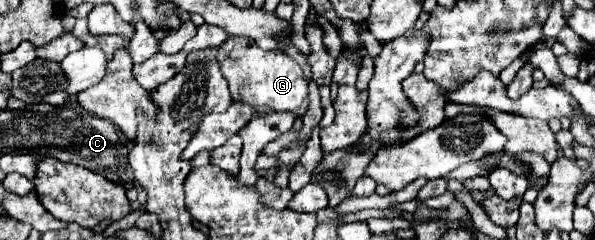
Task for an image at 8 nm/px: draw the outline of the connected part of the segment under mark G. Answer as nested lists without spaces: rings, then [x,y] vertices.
[[[233,42],[227,46],[233,52],[227,52],[223,58],[223,76],[229,82],[233,102],[243,102],[253,108],[265,106],[271,112],[291,112],[295,118],[305,116],[309,98],[307,98],[307,80],[303,76],[301,66],[291,60],[285,52],[279,50],[261,50],[257,44],[251,46],[235,46]]]

